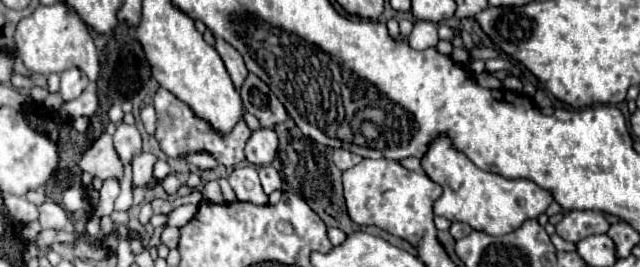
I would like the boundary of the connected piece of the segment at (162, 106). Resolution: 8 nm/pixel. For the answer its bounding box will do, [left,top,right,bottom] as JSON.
[154,89,250,167]

